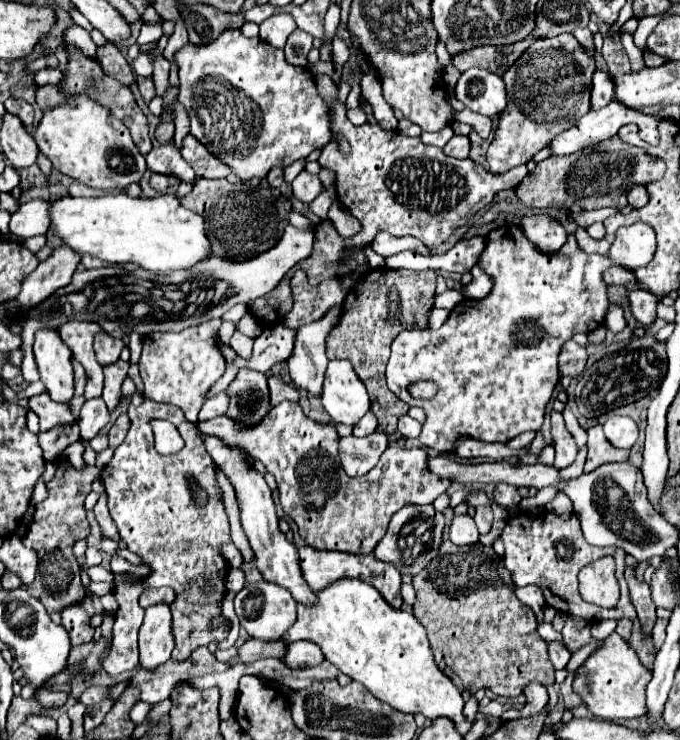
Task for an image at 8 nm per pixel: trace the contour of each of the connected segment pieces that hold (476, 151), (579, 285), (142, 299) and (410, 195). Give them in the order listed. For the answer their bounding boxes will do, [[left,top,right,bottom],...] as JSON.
[[469,129,494,167],[386,223,656,451],[22,225,314,383],[314,75,528,267]]

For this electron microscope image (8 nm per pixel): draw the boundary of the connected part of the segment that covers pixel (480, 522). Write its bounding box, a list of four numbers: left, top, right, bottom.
[474,507,492,533]

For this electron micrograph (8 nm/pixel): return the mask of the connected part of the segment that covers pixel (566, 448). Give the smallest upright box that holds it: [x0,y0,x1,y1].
[550,410,578,469]

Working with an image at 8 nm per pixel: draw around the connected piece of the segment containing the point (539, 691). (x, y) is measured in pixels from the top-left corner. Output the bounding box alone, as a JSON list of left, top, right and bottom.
[502,683,546,719]

